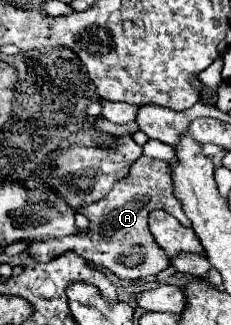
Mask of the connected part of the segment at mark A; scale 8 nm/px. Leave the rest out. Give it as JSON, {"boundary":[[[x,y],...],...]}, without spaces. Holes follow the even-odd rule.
{"boundary":[[[140,156],[132,168],[130,174],[126,178],[122,178],[110,194],[106,194],[102,200],[96,200],[94,204],[86,204],[80,214],[84,214],[90,220],[90,226],[76,234],[76,236],[66,236],[66,238],[58,238],[58,240],[48,240],[48,242],[34,242],[28,250],[28,254],[36,260],[36,262],[50,262],[56,256],[62,256],[64,252],[72,250],[78,256],[82,256],[84,260],[88,260],[94,268],[102,268],[102,270],[110,270],[112,274],[116,274],[116,278],[120,280],[142,280],[148,282],[150,278],[154,278],[158,272],[162,272],[168,266],[168,256],[162,248],[158,248],[154,236],[148,230],[148,214],[152,210],[166,210],[168,214],[172,214],[182,226],[190,228],[190,220],[186,218],[186,214],[182,212],[180,202],[176,200],[174,192],[172,192],[172,176],[170,176],[170,168],[164,160],[150,160],[148,156]],[[130,248],[142,248],[146,252],[146,258],[140,266],[136,268],[126,268],[122,264],[116,262],[118,254],[130,250]]]}

